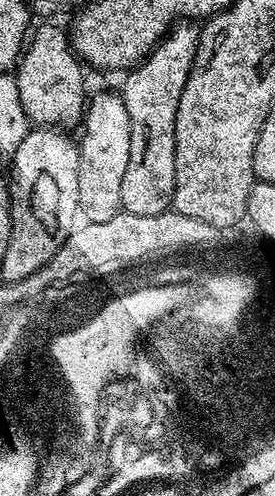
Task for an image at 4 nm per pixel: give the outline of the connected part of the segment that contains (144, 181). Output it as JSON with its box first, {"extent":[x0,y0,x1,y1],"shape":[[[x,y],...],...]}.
{"extent":[119,24,202,215],"shape":[[[196,24],[174,25],[137,68],[124,74],[125,86],[120,86],[119,92],[127,107],[127,115],[134,123],[139,123],[139,143],[134,144],[133,154],[127,163],[127,175],[123,175],[121,208],[124,212],[135,215],[170,212],[177,187],[175,119],[202,35],[202,30],[193,25]]]}

